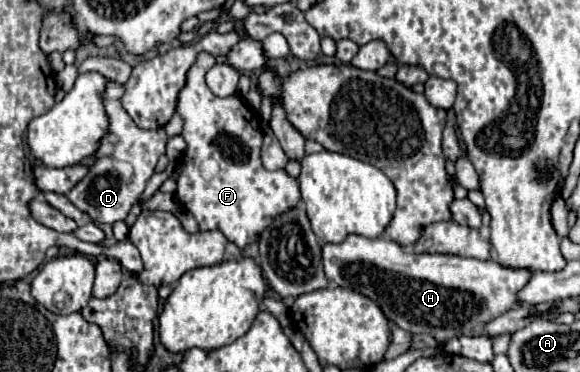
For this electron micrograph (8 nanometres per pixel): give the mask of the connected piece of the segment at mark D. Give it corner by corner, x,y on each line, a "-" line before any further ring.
109,83
105,93
105,107
109,113
109,133
105,141
101,141
101,149
97,151
97,161
91,165
89,173
67,193
69,201
83,213
87,213
95,223
123,221
137,197
145,191
147,181
155,173
159,157
165,153
167,135
165,129
137,129
133,119
119,105
123,87
119,83

